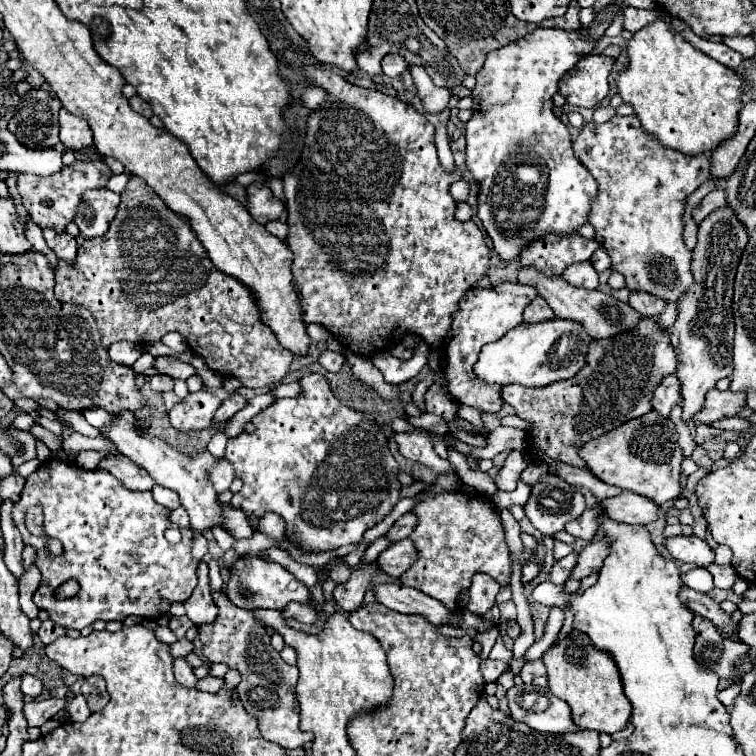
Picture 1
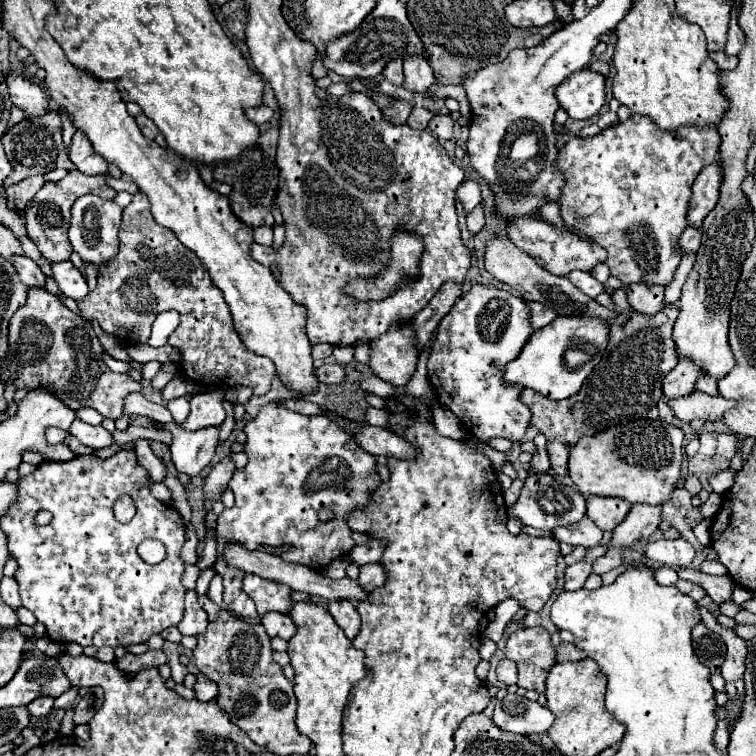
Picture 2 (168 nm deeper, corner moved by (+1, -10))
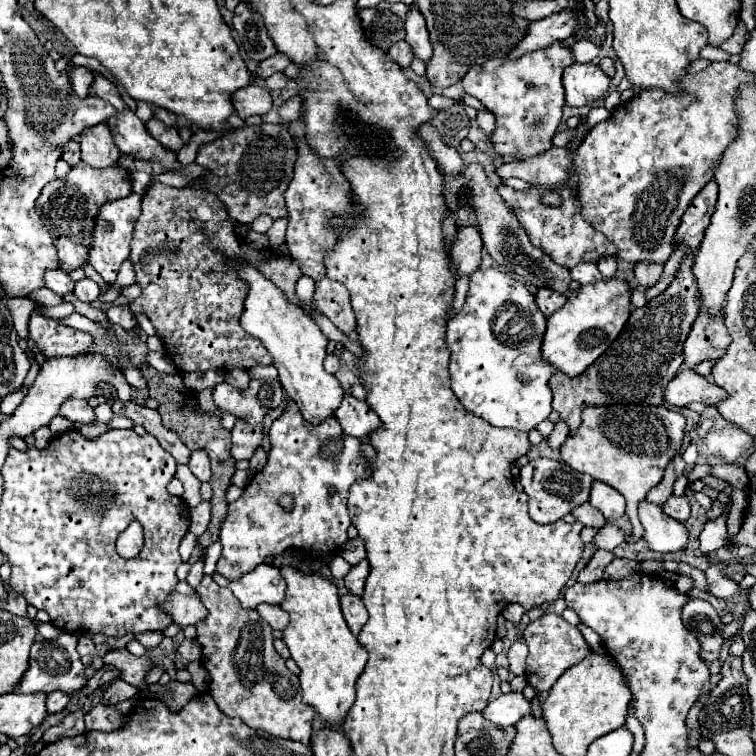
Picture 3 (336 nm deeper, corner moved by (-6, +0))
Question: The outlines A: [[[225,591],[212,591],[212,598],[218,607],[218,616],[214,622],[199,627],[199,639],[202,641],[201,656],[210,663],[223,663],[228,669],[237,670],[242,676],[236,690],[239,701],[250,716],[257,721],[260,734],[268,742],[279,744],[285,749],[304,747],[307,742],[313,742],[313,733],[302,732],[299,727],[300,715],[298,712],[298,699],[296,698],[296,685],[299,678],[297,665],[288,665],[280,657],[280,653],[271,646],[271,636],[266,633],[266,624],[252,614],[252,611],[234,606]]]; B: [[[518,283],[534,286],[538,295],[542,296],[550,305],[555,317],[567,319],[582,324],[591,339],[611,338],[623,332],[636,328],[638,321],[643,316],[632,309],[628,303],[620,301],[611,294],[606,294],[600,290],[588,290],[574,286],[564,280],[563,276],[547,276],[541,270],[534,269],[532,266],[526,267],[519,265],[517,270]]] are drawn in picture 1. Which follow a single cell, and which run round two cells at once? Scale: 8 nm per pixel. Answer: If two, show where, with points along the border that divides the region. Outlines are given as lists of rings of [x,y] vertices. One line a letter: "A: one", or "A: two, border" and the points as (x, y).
A: one
B: one

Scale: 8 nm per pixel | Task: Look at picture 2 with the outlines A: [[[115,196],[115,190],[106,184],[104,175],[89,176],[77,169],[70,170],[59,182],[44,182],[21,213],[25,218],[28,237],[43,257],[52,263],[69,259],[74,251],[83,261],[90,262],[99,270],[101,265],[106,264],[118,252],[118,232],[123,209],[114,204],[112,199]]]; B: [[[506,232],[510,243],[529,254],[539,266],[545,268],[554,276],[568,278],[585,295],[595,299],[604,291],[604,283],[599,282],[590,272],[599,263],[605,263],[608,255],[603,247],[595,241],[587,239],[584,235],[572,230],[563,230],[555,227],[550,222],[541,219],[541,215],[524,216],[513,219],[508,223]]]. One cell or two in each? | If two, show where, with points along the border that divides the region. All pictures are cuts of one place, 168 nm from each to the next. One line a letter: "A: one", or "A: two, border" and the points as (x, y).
A: two, border (111, 200), (94, 193), (84, 193), (73, 201), (67, 228), (67, 237), (73, 250)
B: two, border (589, 271), (573, 269), (565, 276)

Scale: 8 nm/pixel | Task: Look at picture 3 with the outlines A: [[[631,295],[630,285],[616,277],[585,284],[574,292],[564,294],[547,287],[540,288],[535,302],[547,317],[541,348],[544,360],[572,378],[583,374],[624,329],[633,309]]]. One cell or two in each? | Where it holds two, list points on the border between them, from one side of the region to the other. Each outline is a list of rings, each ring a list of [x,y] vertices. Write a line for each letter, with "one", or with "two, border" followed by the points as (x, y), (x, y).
A: two, border (567, 293), (563, 304), (547, 317)

